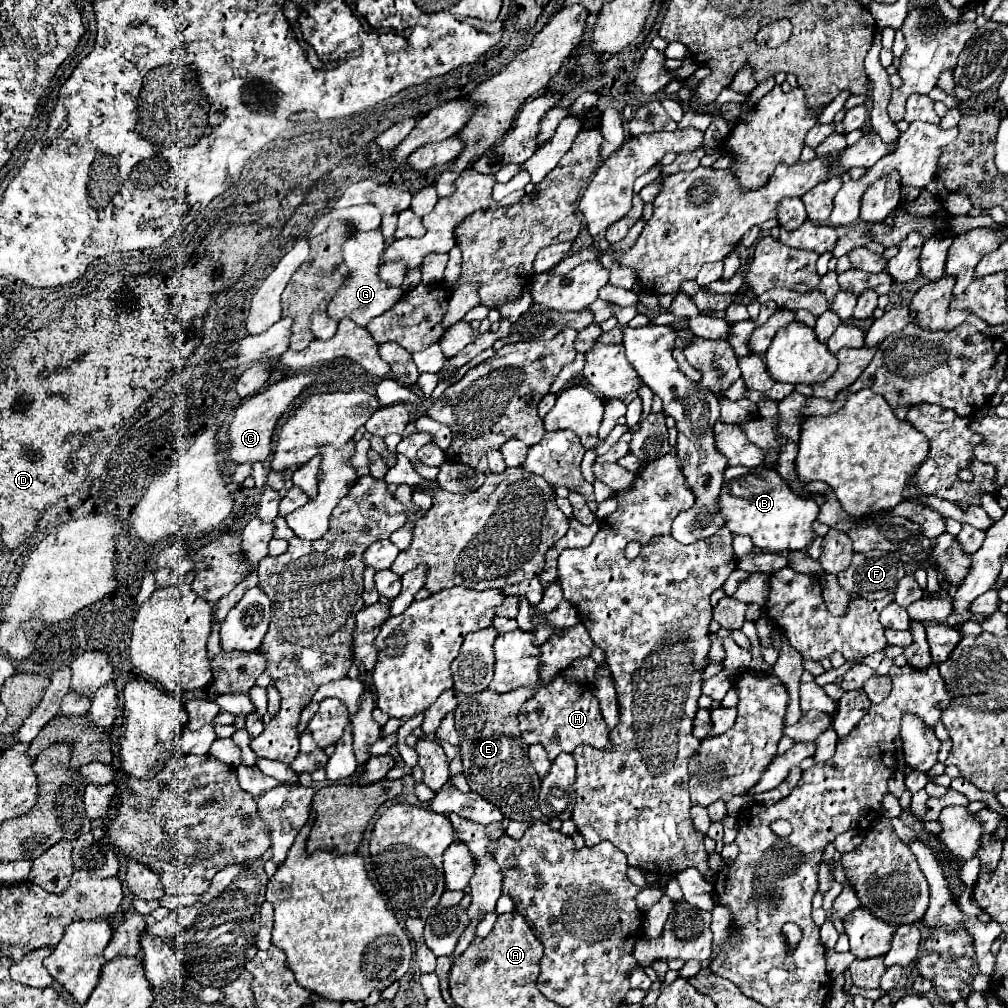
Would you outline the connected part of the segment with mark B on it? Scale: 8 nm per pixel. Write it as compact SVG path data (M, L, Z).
M728 467L726 481L720 495L720 509L728 517L726 527L734 535L748 535L752 543L762 551L784 553L806 549L814 541L812 523L818 517L820 507L812 497L798 497L792 493L786 479L776 469L760 467Z

